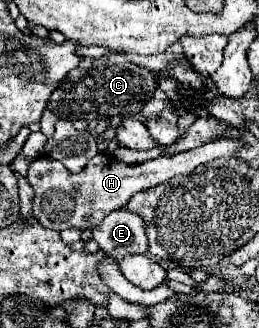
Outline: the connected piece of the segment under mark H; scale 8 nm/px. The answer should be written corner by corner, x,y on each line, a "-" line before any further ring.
221,138
209,144
203,144
191,152
181,152
173,156
159,156
155,160
147,160
141,164
127,166
113,156
97,154
87,162
87,166
73,174
69,172
59,160
53,160
51,156
39,156
31,162
27,180
35,190
33,200
33,216
41,222
41,226
51,230
65,230
65,228
79,228
79,230
93,230
107,214
113,210
119,210
127,204
127,200
147,188
153,188
157,184
163,184
179,174
191,174
197,166
215,160
215,158
231,158
237,154
239,142
233,138

